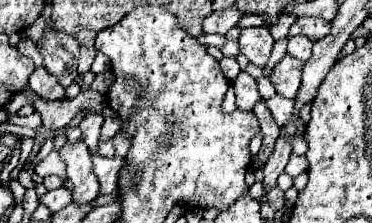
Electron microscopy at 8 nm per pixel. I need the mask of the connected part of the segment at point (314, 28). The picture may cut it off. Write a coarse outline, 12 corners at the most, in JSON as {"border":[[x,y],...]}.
{"border":[[298,18],[290,36],[304,34],[310,40],[330,34],[324,18]]}

